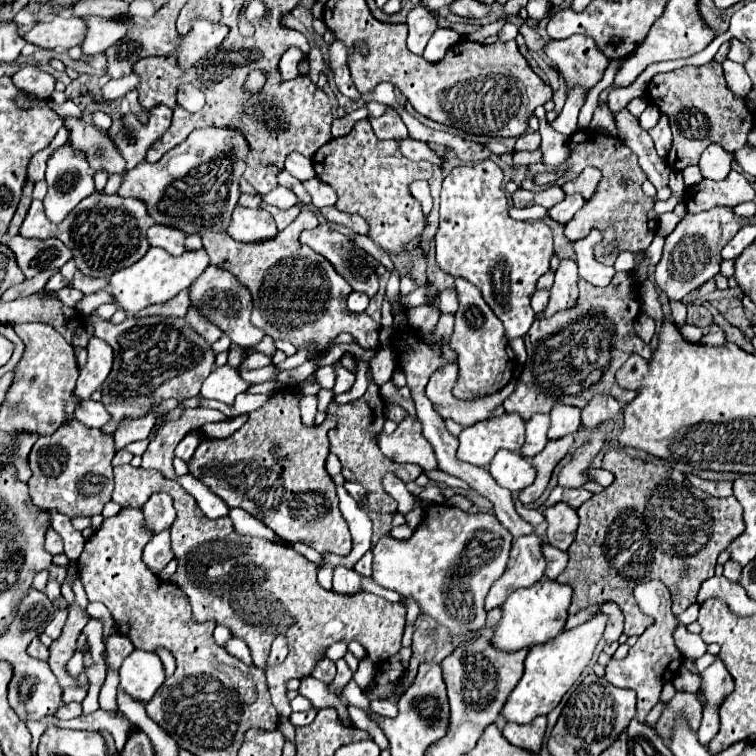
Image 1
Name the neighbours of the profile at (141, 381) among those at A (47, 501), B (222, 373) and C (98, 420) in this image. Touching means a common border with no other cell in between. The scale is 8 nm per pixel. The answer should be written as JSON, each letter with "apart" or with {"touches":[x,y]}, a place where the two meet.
{"A":{"touches":[106,433]},"B":{"touches":[204,380]},"C":{"touches":[108,413]}}

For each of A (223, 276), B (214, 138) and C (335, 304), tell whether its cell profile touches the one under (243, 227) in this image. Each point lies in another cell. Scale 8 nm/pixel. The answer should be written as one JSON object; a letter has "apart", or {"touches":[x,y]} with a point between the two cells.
{"A":"apart","B":{"touches":[230,217]},"C":{"touches":[251,241]}}

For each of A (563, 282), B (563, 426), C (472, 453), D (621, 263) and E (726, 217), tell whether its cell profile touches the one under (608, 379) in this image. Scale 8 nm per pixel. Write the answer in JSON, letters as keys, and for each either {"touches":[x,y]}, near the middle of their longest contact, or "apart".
{"A":{"touches":[565,309]},"B":{"touches":[565,404]},"C":{"touches":[517,414]},"D":{"touches":[624,270]},"E":"apart"}

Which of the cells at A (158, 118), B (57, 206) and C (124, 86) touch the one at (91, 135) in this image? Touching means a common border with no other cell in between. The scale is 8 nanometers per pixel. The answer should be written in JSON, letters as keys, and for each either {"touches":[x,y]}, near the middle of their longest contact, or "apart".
{"A":{"touches":[118,153]},"B":{"touches":[84,153]},"C":"apart"}

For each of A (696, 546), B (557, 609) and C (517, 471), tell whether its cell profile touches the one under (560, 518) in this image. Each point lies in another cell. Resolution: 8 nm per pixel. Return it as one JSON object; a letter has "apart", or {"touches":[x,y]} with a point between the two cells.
{"A":{"touches":[576,530]},"B":"apart","C":"apart"}

